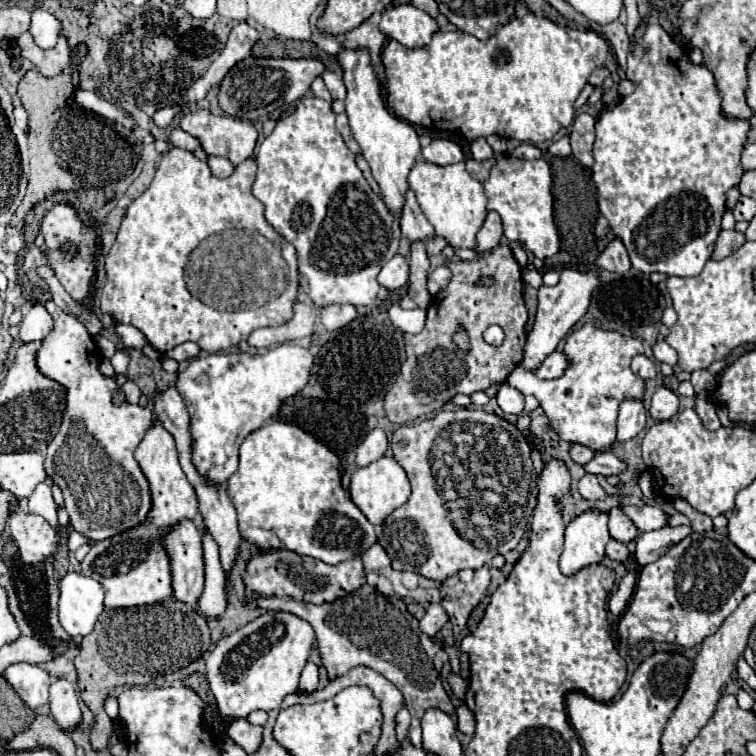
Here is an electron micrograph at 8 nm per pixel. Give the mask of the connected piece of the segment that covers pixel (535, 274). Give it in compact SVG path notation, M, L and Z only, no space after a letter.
M525 266L525 268L523 268L523 282L531 284L533 288L539 288L539 286L543 284L539 270L535 270L533 266Z

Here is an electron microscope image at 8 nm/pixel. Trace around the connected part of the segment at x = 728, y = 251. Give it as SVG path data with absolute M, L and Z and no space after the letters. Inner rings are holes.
M723 230L721 234L719 234L719 240L717 240L717 244L715 244L715 250L713 250L713 260L723 260L723 258L727 258L727 256L731 256L735 250L739 250L741 246L745 244L745 236L741 234L741 232L737 232L737 230Z

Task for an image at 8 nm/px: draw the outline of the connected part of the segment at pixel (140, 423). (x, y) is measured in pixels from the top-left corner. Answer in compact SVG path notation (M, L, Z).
M51 300L45 302L45 308L55 326L41 342L35 358L37 368L43 376L63 384L67 390L61 428L45 450L45 472L63 492L71 526L89 542L101 542L137 528L147 520L151 510L149 482L133 458L133 452L151 426L153 412L131 406L129 402L115 406L113 394L117 382L99 372L101 356L85 324L63 312Z

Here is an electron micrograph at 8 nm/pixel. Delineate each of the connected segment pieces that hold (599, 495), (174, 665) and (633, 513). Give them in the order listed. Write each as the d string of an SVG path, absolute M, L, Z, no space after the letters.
M585 474L581 480L579 480L579 492L585 500L605 500L607 498L607 492L601 488L599 480L595 474Z
M167 600L153 606L105 610L97 620L95 630L81 640L79 656L75 658L81 700L95 714L95 724L89 734L93 750L105 750L111 744L113 720L107 718L103 702L117 686L145 686L161 674L191 664L209 646L211 636L207 622L183 602Z
M619 506L623 514L633 520L639 532L651 532L667 526L667 514L661 512L657 506Z

